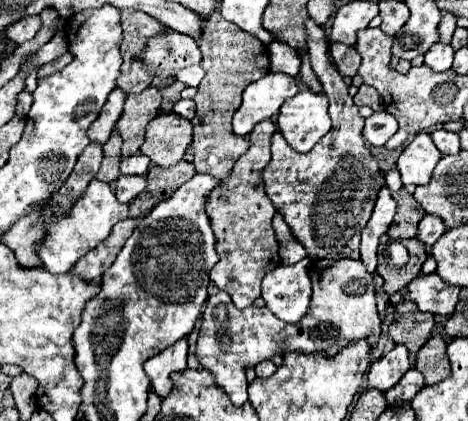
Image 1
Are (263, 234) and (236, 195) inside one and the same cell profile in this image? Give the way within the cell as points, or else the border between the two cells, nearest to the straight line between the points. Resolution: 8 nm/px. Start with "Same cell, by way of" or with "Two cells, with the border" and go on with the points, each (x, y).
Same cell, by way of (246, 215)

